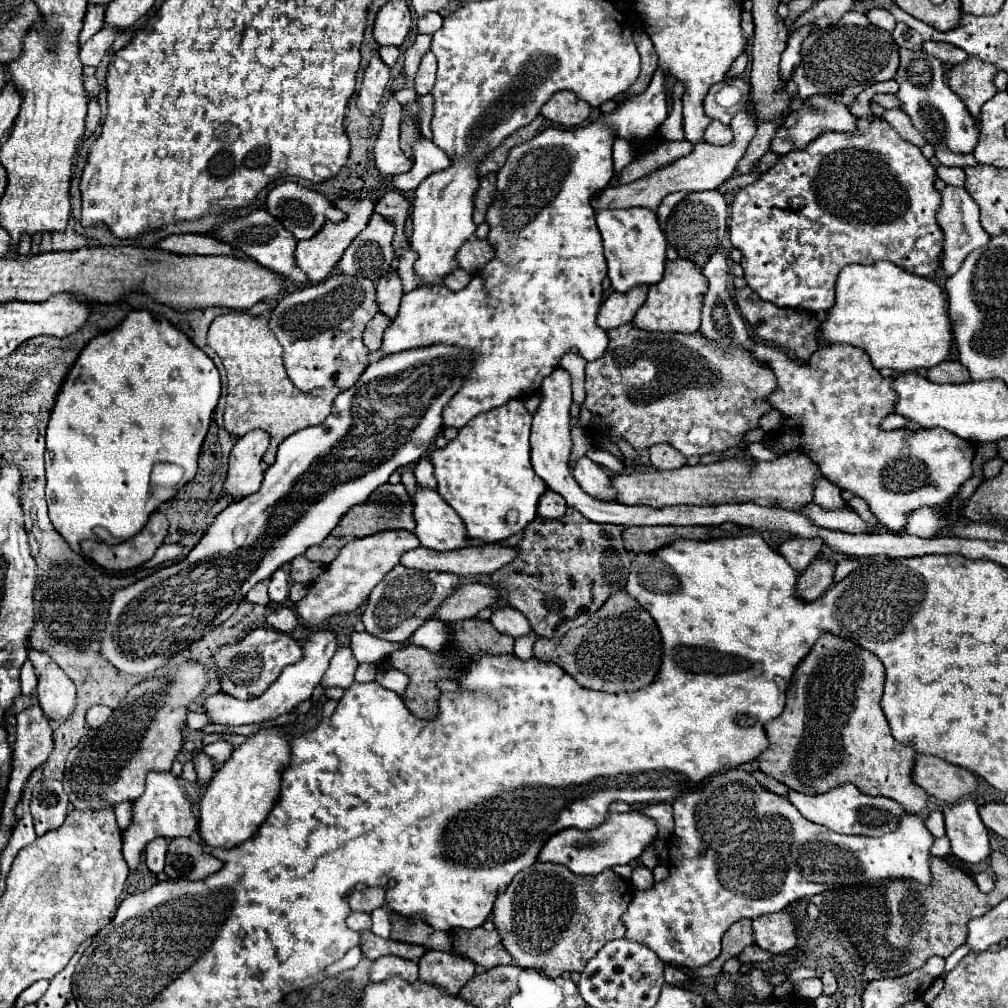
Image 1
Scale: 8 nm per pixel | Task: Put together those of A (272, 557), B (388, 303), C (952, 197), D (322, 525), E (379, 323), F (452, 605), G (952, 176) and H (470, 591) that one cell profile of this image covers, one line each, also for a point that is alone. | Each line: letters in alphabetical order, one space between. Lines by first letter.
A D
B
C
E
F H
G

